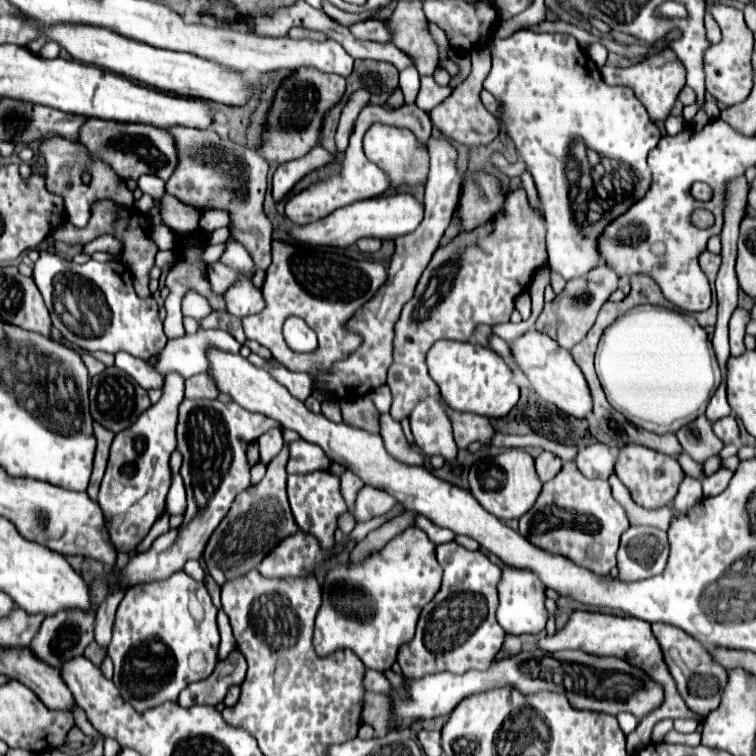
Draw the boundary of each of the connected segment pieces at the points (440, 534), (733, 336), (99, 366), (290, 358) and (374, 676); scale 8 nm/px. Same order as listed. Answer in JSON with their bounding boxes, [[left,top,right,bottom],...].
[[415,515,456,543],[730,309,750,357],[80,353,106,379],[244,239,386,373],[364,669,392,693]]

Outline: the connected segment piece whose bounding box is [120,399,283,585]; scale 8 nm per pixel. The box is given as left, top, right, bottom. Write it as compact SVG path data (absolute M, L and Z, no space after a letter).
M184 399L180 403L176 435L178 451L184 457L180 475L184 479L188 497L184 523L178 529L170 529L168 533L160 535L148 551L138 553L128 561L120 573L128 585L166 579L174 571L180 571L186 561L202 557L212 531L226 517L236 495L250 487L250 465L246 459L248 443L256 441L256 437L270 427L283 430L280 423L264 417L262 413L246 411L234 401L222 403L218 399Z

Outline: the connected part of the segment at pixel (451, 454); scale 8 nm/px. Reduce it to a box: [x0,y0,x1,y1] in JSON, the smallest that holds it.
[410,397,458,461]

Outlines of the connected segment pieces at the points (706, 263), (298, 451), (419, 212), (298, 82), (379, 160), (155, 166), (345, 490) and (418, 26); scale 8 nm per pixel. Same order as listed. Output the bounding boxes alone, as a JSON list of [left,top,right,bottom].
[[698,251,722,285],[288,439,330,473],[290,191,424,247],[260,69,346,163],[364,125,428,189],[76,119,178,181],[340,471,364,495],[390,1,440,75]]

